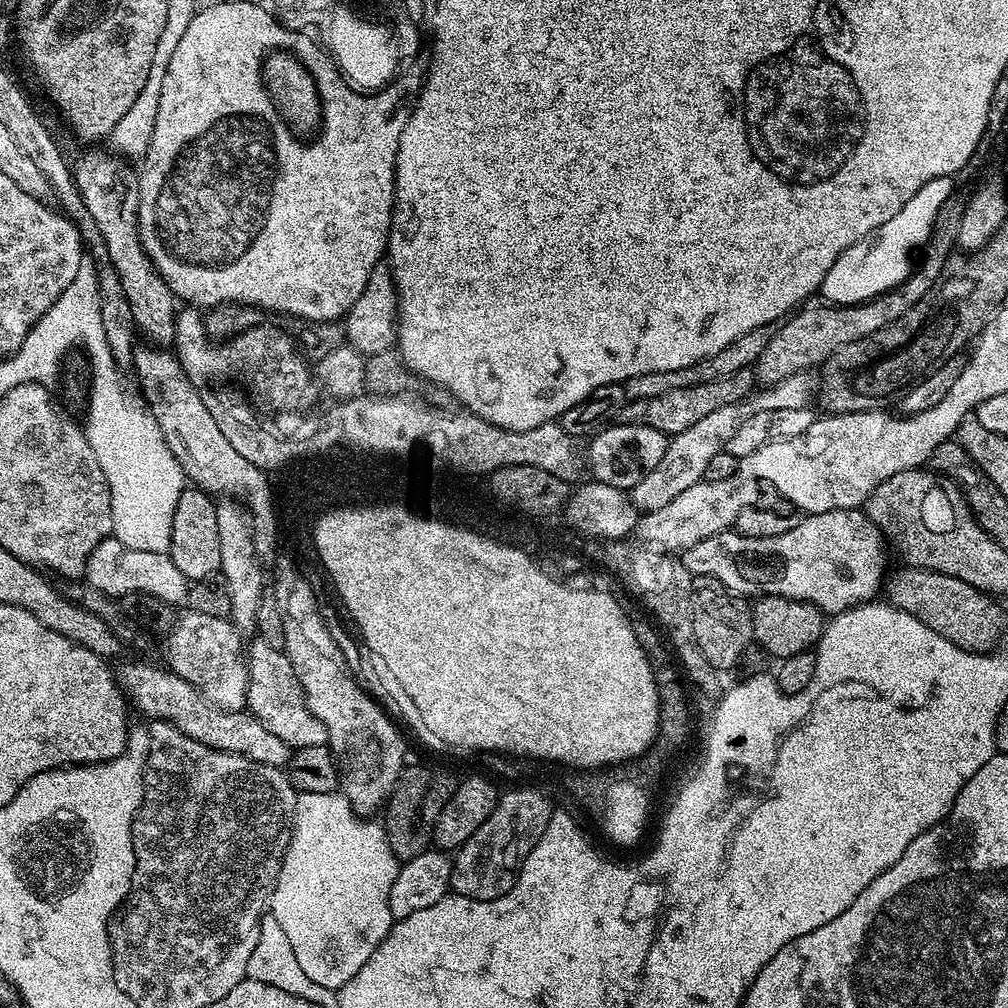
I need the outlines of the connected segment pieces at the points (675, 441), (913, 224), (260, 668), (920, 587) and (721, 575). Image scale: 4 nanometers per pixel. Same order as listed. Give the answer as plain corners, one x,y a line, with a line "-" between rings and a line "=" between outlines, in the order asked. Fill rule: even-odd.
811,371
790,374
782,378
782,382
761,387
759,391
749,396
747,400
740,401
739,404
722,406
722,410
714,410
714,414
706,414
706,418
702,418
702,422
694,422
690,430
682,430
677,436
671,437
666,446
666,454
662,454
662,462
658,462
658,466
647,469
643,478
630,489
630,499
637,513
662,510
662,506
678,498
682,490
690,490
690,486
700,483
704,479
706,465
710,462
710,458
714,458
714,454
725,451
728,439
748,416
758,414
762,410
798,410
809,407
813,403
812,395
815,397
818,392
817,377
812,375
=
948,176
926,182
889,222
884,222
866,238
843,251
823,279
819,291
821,298
826,299
823,301
839,307
864,303
904,281
912,269
914,250
919,251
927,243
938,210
953,197
952,183
953,179
=
261,638
254,639
246,648
246,659
248,662
248,703
247,711
270,734
282,738
288,747
295,750
302,746
322,746
327,744
328,735
326,726
310,714
308,703
304,697
302,686
298,682
298,674
294,674
294,666
290,666
288,657
283,651
274,650
=
911,566
903,570
905,572
898,573
893,580
891,577
886,584
887,603
896,612
905,612
918,618
918,622
934,630
934,634
954,642
954,646
967,652
988,654
999,645
996,643
1004,632
1004,612
989,593
979,592
970,586
970,582
962,582
962,578
950,578
950,574
=
843,508
805,515
797,519
795,526
786,530
786,534
774,534
774,538
746,538
746,534
735,530
719,532
683,549
682,561
685,570
692,576
714,578
729,592
735,592
741,597
785,596
812,604
825,614
835,614
877,599
876,591
879,588
881,591
886,580
884,548
886,552
886,541
880,533
880,527
870,519
867,511

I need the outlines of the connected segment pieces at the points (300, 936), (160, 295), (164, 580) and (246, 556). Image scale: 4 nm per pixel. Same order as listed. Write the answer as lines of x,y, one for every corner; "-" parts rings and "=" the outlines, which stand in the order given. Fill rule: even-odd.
339,791
330,794
299,793
296,797
296,817
292,819
292,837
284,851
284,861
270,897
270,914
282,926
310,982
339,990
366,966
366,958
378,950
382,938
394,923
390,914
390,886
400,872
401,861
390,850
388,835
371,819
356,815
350,802
=
84,152
71,165
72,177
76,180
78,190
82,194
82,202
86,210
90,210
90,218
98,222
98,230
102,230
102,238
108,251
107,263
115,268
118,282
122,282
122,290
126,294
126,302
130,302
132,323
145,336
145,341
156,346
168,346
175,338
176,314
178,301
173,296
170,286
158,274
156,267
150,262
146,250
140,241
138,226
138,206
140,205
140,181
135,171
128,169
129,161
106,152
=
109,538
98,542
90,554
84,567
83,579
87,587
98,590
104,596
119,598
131,592
154,594
154,598
162,598
162,602
180,606
188,599
190,582
174,566
167,552
151,552
150,550
130,550
122,542
=
224,498
217,503
218,518
218,558
220,573
226,578
226,587
230,589
230,619
242,634
255,633
258,606
266,591
262,557
256,553
256,543
252,537
250,517
235,499

